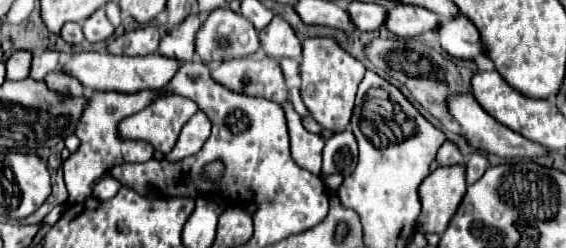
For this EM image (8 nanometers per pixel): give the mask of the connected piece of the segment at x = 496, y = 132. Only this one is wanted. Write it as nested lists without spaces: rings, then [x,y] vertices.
[[[452,96],[448,100],[448,108],[452,112],[452,116],[456,118],[456,122],[462,126],[464,130],[464,136],[466,140],[472,144],[472,148],[476,150],[482,150],[482,152],[492,152],[496,156],[502,156],[502,158],[508,158],[508,160],[514,160],[514,158],[538,158],[538,156],[546,156],[548,150],[532,140],[526,140],[524,136],[516,134],[514,130],[506,128],[504,124],[500,124],[498,120],[494,120],[488,112],[484,112],[480,108],[480,104],[472,98],[472,96]]]

